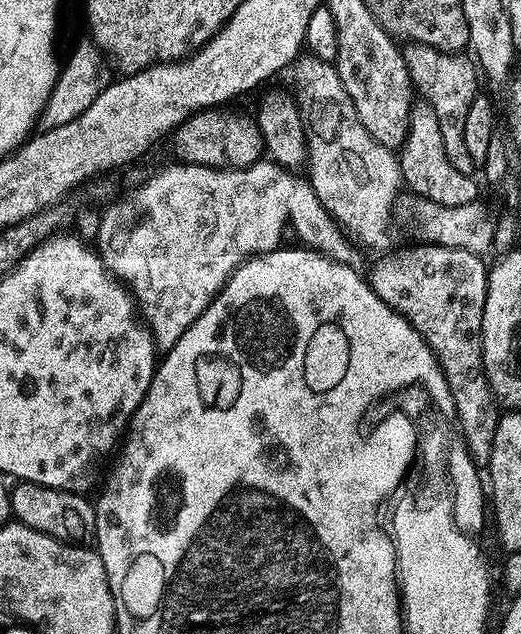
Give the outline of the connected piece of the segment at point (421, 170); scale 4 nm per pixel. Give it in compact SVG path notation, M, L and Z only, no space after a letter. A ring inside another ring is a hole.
M425 101L415 102L410 133L401 148L400 162L402 182L413 194L445 207L479 202L477 178L460 173L460 169L448 161L448 153L444 153L444 137L440 137L440 121L436 121L436 113Z

